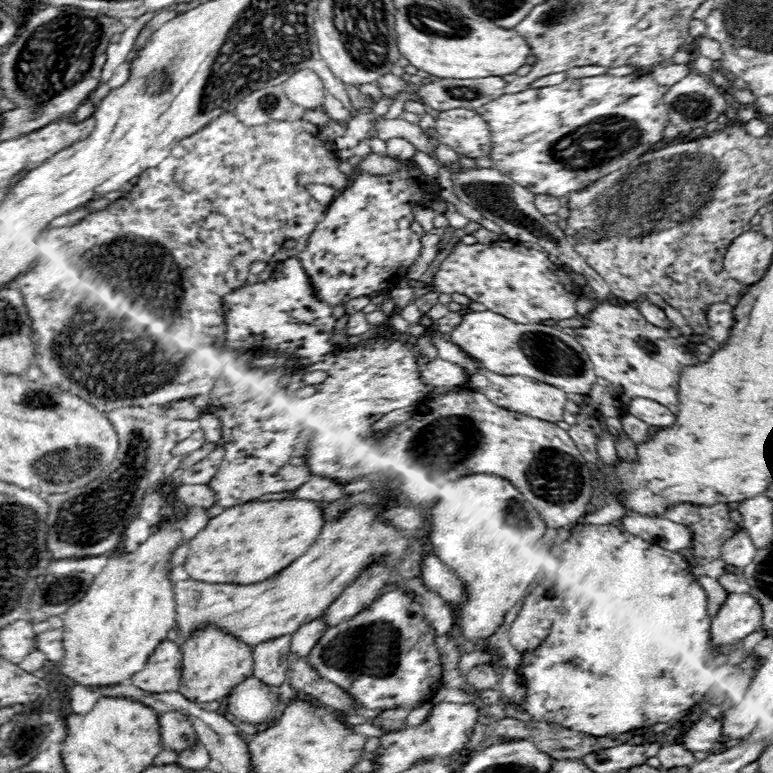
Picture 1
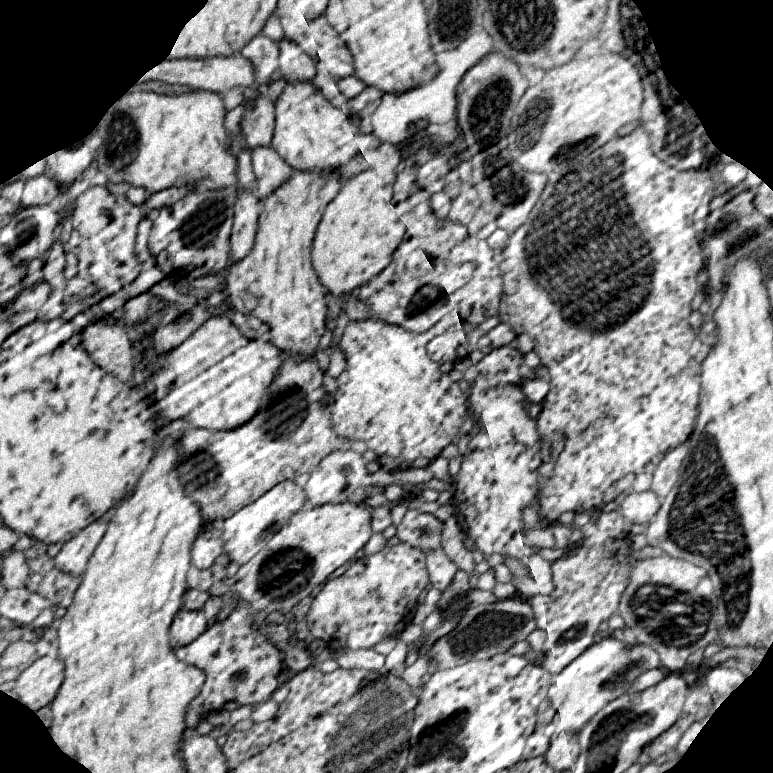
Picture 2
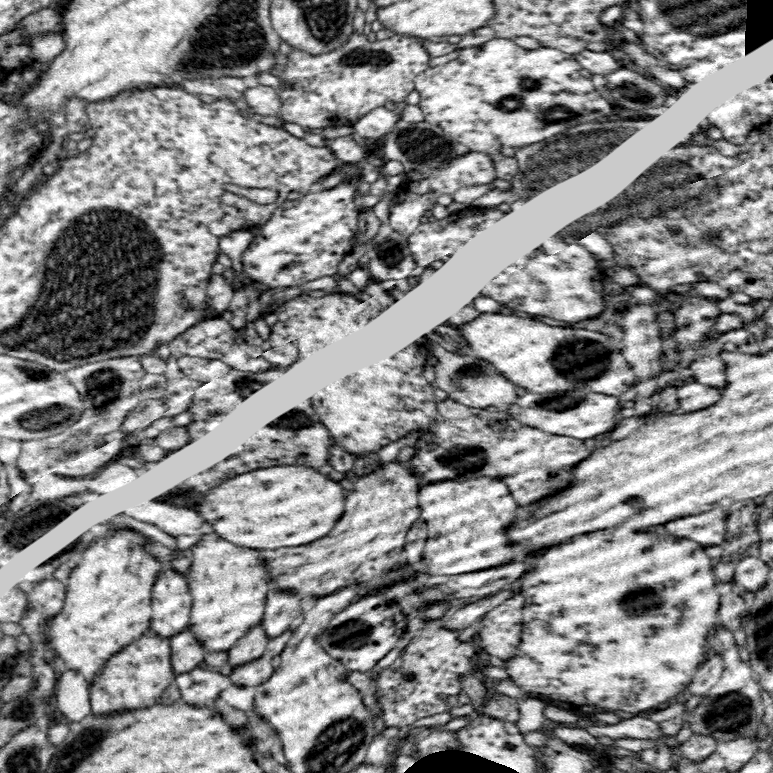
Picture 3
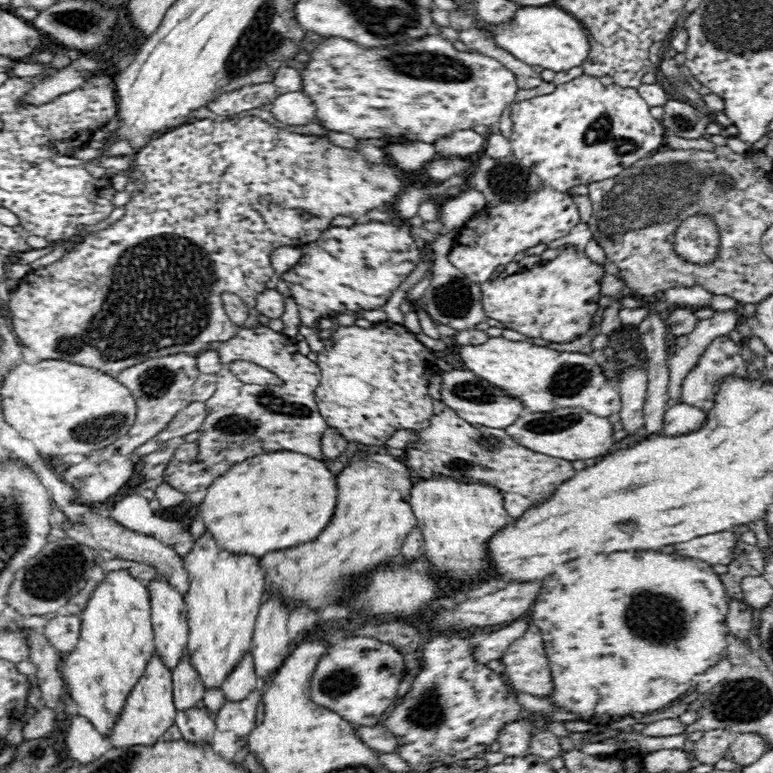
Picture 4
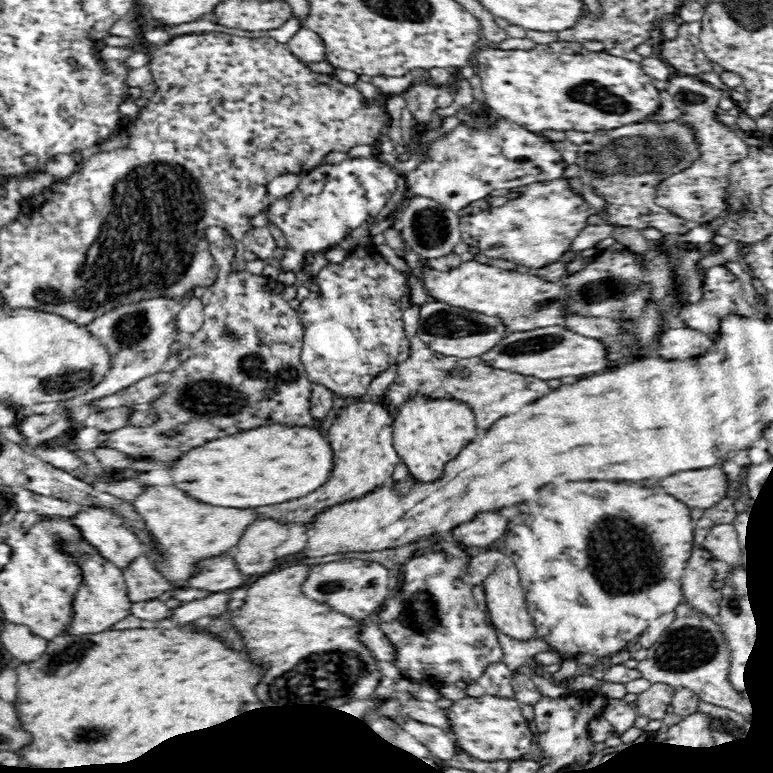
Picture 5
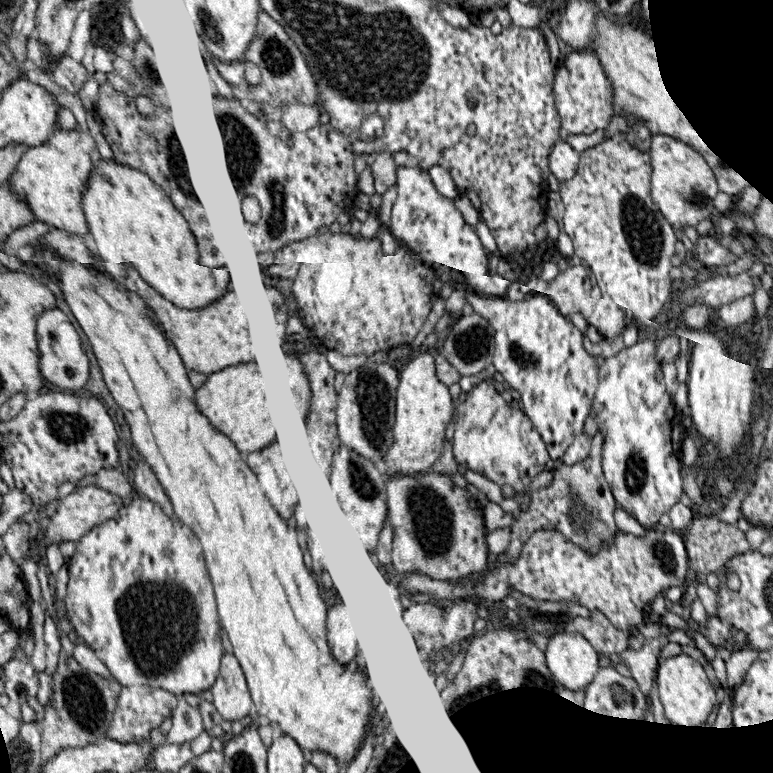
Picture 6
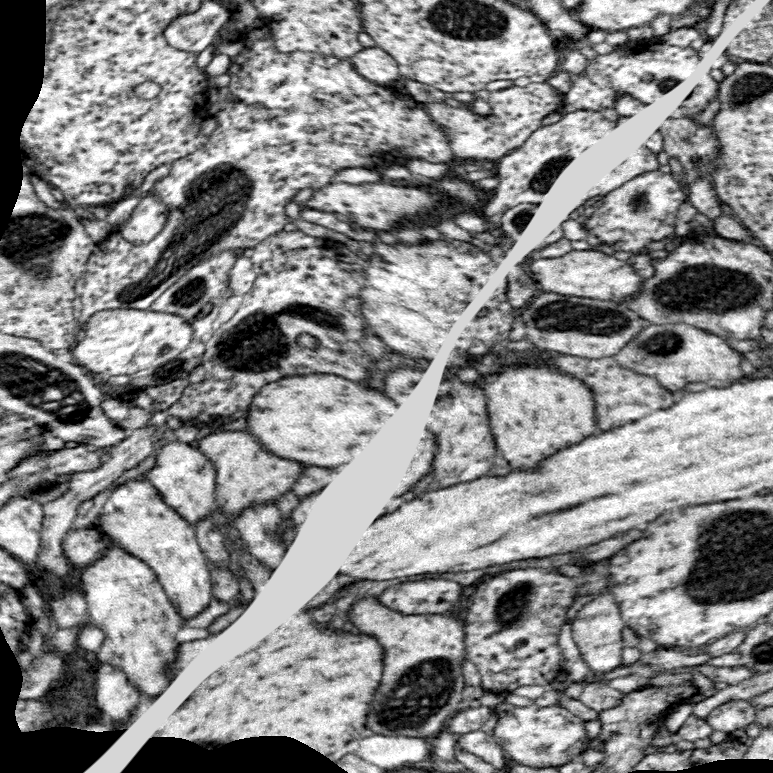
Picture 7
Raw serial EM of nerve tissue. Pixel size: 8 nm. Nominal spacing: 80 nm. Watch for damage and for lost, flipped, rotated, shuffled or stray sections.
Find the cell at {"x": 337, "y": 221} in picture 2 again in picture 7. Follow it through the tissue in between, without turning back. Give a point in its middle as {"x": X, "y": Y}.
{"x": 328, "y": 419}

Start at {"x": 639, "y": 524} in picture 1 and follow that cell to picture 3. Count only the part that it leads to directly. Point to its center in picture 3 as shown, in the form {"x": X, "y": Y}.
{"x": 710, "y": 528}

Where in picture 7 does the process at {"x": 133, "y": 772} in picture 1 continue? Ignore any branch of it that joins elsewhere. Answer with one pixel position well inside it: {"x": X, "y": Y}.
{"x": 137, "y": 520}

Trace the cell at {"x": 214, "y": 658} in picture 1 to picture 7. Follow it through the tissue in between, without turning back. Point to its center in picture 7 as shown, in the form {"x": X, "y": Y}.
{"x": 246, "y": 473}

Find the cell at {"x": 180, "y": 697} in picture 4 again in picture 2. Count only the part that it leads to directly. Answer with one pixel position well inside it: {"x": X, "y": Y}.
{"x": 295, "y": 66}

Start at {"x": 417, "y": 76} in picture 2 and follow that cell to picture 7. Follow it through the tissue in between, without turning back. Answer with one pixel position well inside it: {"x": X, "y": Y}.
{"x": 127, "y": 601}

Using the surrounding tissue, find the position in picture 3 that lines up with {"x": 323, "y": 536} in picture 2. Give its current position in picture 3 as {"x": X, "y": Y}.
{"x": 521, "y": 357}

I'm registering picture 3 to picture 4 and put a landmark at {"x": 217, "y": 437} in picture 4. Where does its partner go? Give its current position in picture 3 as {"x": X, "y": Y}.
{"x": 200, "y": 423}

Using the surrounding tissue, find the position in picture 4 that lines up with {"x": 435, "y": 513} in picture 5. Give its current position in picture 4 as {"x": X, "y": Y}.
{"x": 458, "y": 589}

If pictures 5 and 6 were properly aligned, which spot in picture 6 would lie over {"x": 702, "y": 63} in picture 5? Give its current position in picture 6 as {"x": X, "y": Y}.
{"x": 706, "y": 558}

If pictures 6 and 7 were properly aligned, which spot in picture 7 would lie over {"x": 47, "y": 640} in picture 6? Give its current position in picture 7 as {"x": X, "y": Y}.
{"x": 704, "y": 676}

